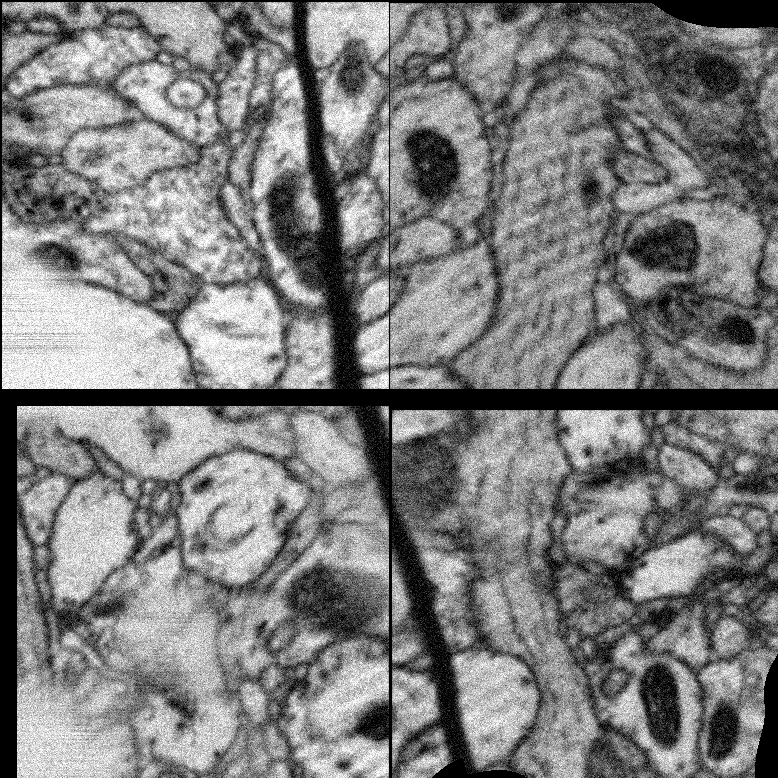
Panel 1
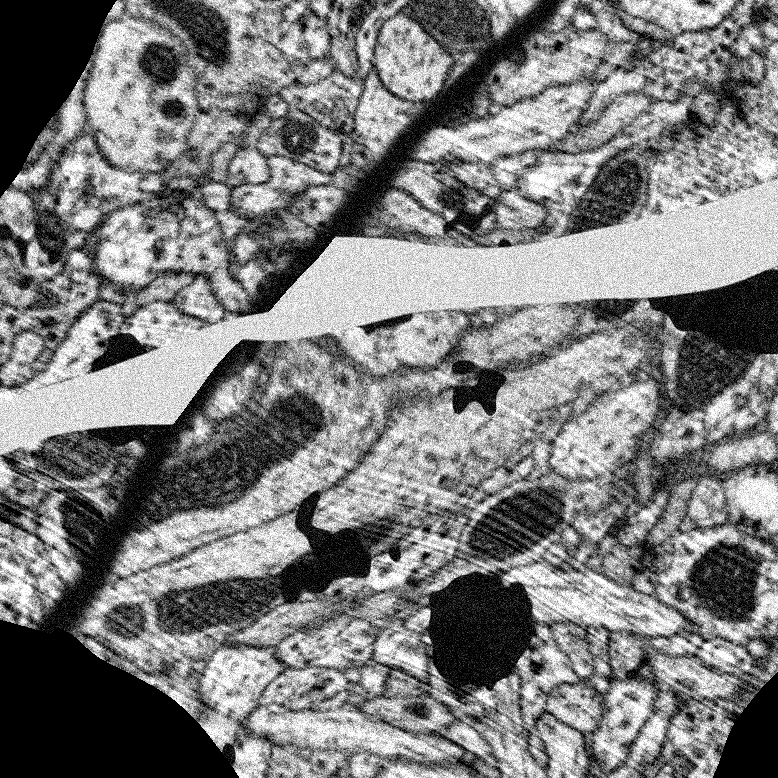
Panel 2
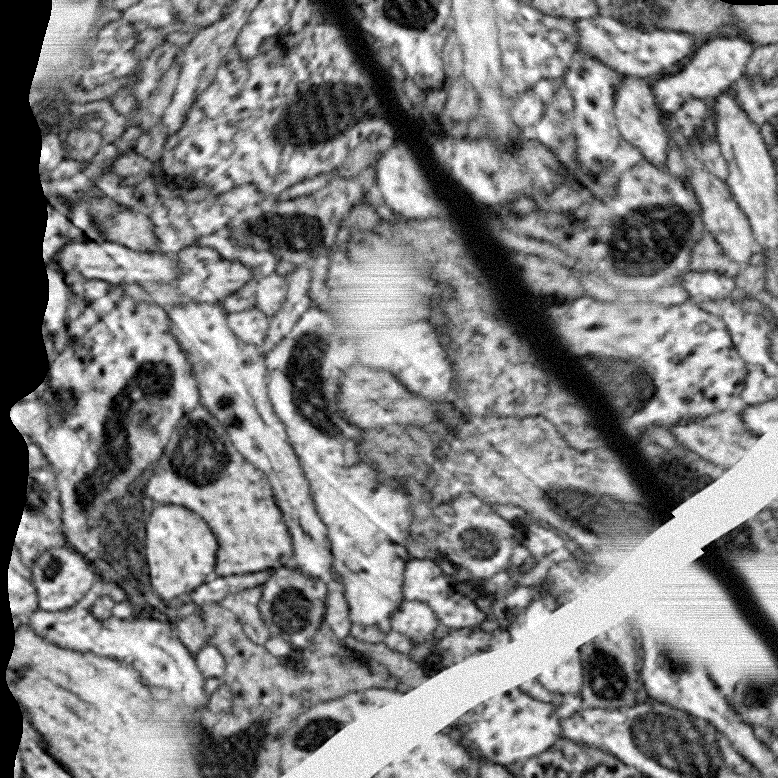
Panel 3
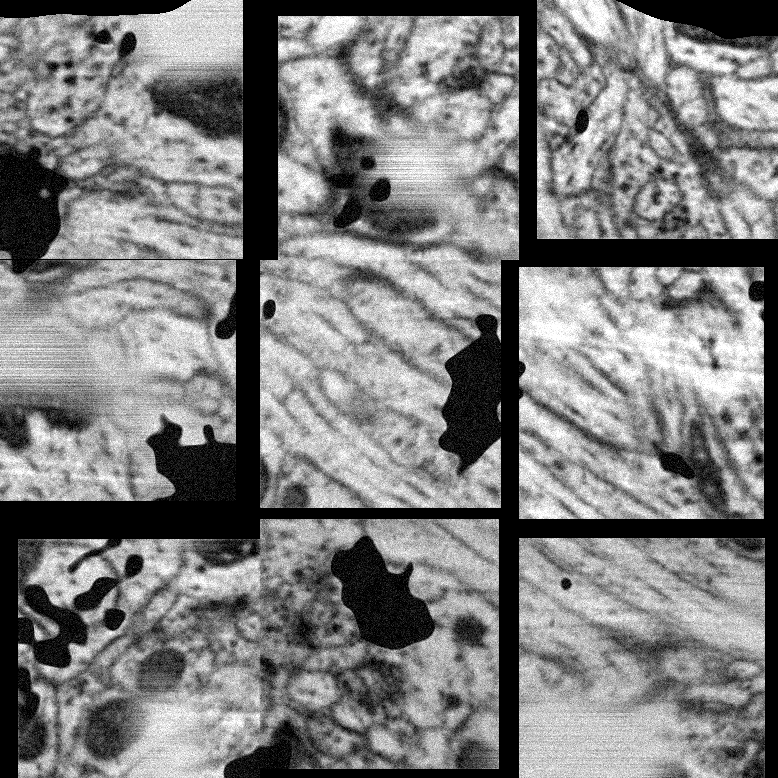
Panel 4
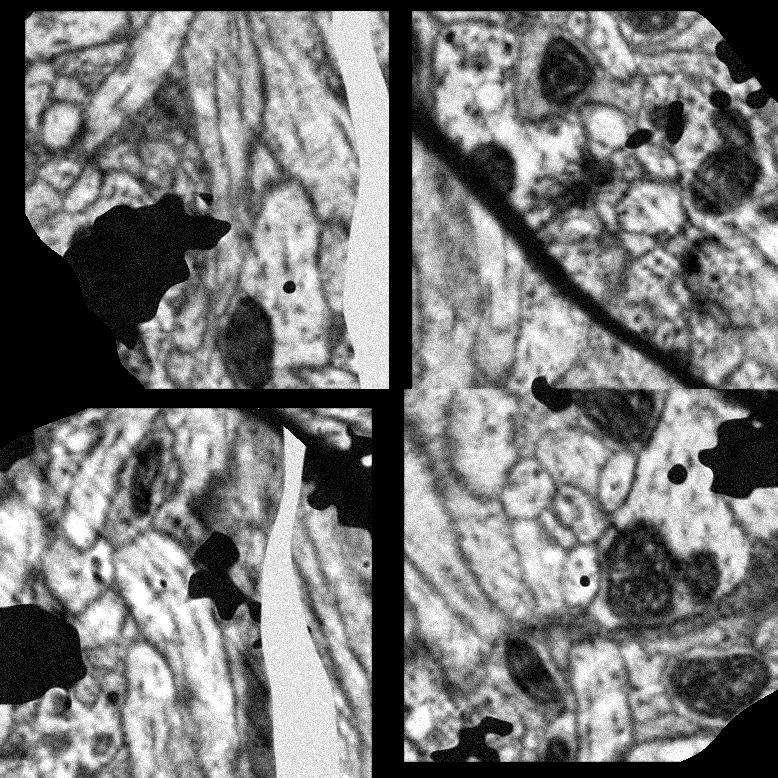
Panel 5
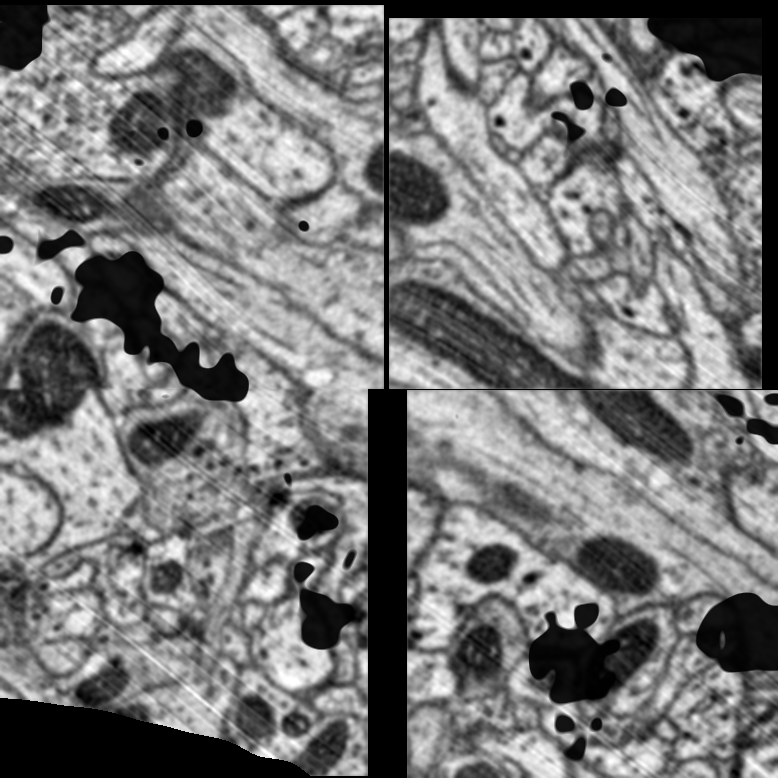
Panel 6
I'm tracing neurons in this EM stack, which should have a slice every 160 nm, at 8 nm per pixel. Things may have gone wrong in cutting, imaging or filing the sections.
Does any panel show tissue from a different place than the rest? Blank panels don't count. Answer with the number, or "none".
1

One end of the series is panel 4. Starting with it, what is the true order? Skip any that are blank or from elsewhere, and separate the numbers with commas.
4, 5, 6, 2, 3

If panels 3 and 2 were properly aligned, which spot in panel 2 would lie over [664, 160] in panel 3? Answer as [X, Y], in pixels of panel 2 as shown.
[515, 707]

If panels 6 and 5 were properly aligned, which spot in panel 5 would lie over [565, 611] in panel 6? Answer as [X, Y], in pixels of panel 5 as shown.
[470, 66]

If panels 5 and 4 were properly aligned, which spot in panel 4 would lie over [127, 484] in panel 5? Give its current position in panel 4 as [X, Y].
[734, 484]

